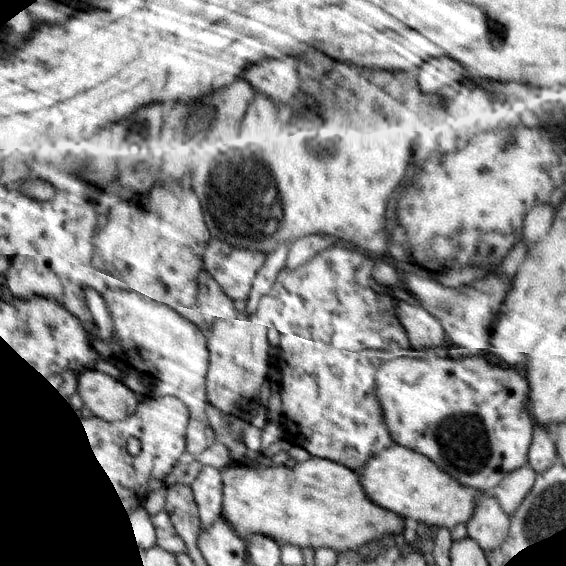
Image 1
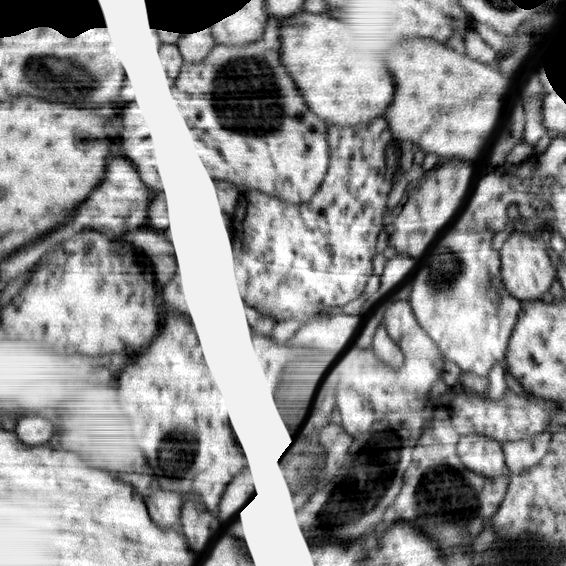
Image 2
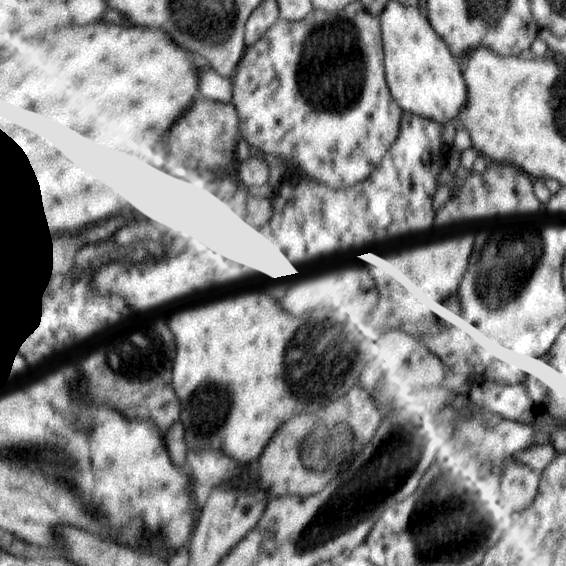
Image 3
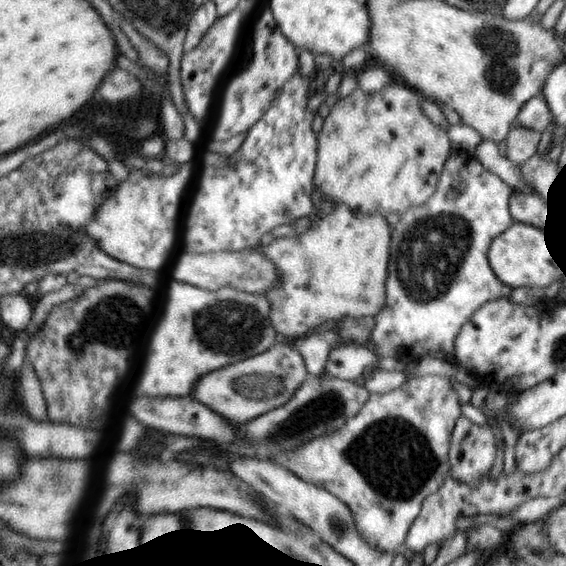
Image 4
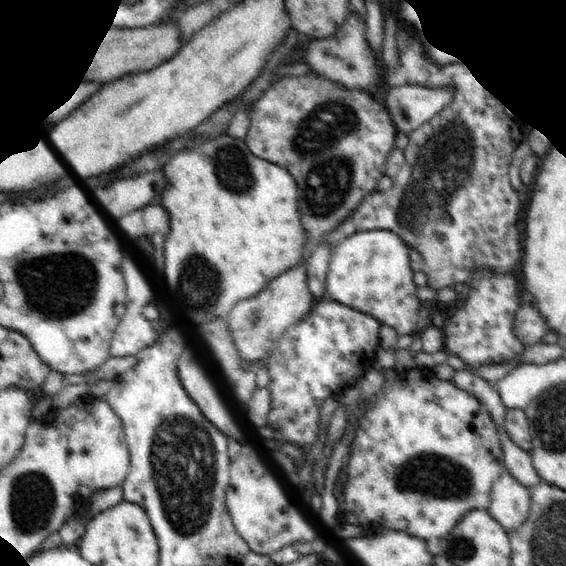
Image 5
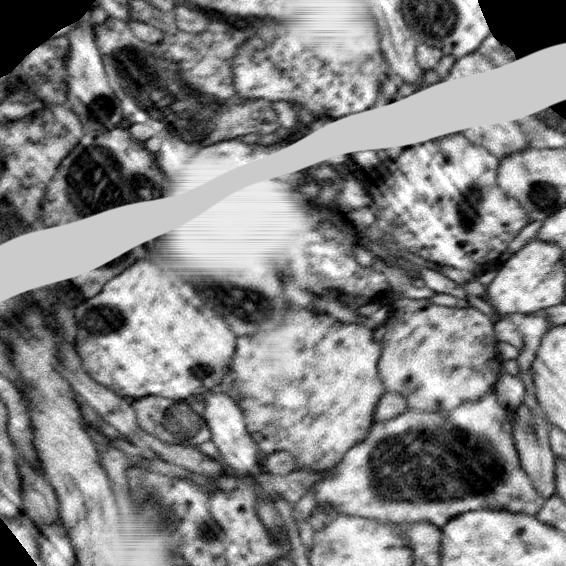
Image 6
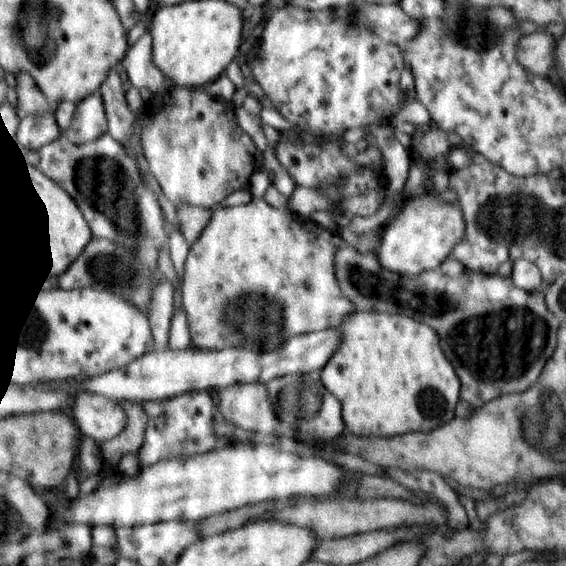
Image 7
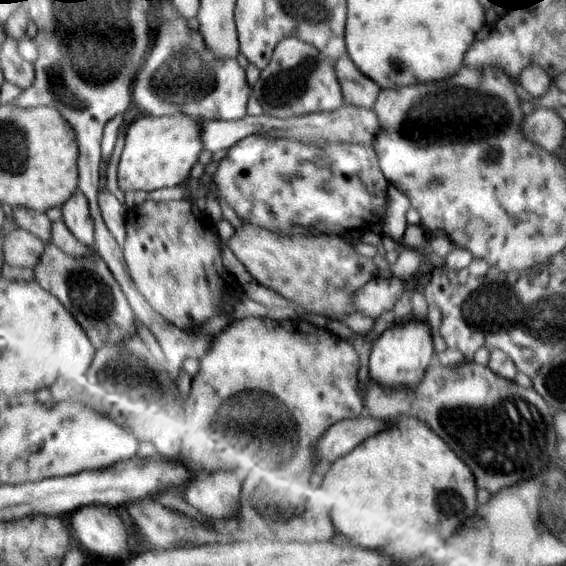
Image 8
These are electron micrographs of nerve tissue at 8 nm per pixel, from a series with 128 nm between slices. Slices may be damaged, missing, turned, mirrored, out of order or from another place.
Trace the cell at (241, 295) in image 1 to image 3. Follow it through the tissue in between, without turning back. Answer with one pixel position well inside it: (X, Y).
(343, 283)

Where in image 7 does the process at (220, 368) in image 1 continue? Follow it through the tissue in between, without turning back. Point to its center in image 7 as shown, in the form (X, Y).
(256, 268)

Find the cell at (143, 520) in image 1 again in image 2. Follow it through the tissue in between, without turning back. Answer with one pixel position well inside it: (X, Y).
(563, 117)

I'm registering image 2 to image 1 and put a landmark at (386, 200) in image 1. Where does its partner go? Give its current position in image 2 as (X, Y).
(148, 345)

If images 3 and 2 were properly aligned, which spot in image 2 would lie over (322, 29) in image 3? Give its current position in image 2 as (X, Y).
(229, 75)

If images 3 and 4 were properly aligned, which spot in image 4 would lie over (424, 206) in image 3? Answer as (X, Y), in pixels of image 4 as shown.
(315, 129)

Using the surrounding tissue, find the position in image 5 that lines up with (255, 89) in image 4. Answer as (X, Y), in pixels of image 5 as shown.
(378, 468)

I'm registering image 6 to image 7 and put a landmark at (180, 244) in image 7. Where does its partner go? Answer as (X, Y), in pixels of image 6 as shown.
(372, 438)

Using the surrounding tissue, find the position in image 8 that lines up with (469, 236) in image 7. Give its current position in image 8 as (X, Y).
(455, 328)

